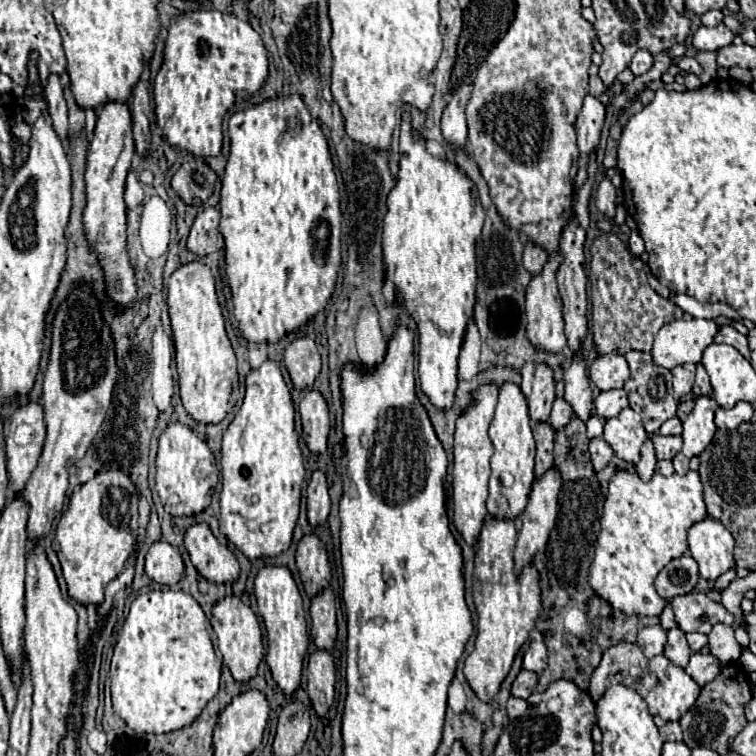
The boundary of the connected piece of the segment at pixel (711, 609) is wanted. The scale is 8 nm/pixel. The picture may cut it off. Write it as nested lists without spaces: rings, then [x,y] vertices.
[[[688,593],[682,597],[672,599],[676,623],[684,633],[698,631],[698,633],[710,633],[710,629],[716,623],[724,625],[736,625],[734,615],[722,605],[706,597],[704,593]]]

